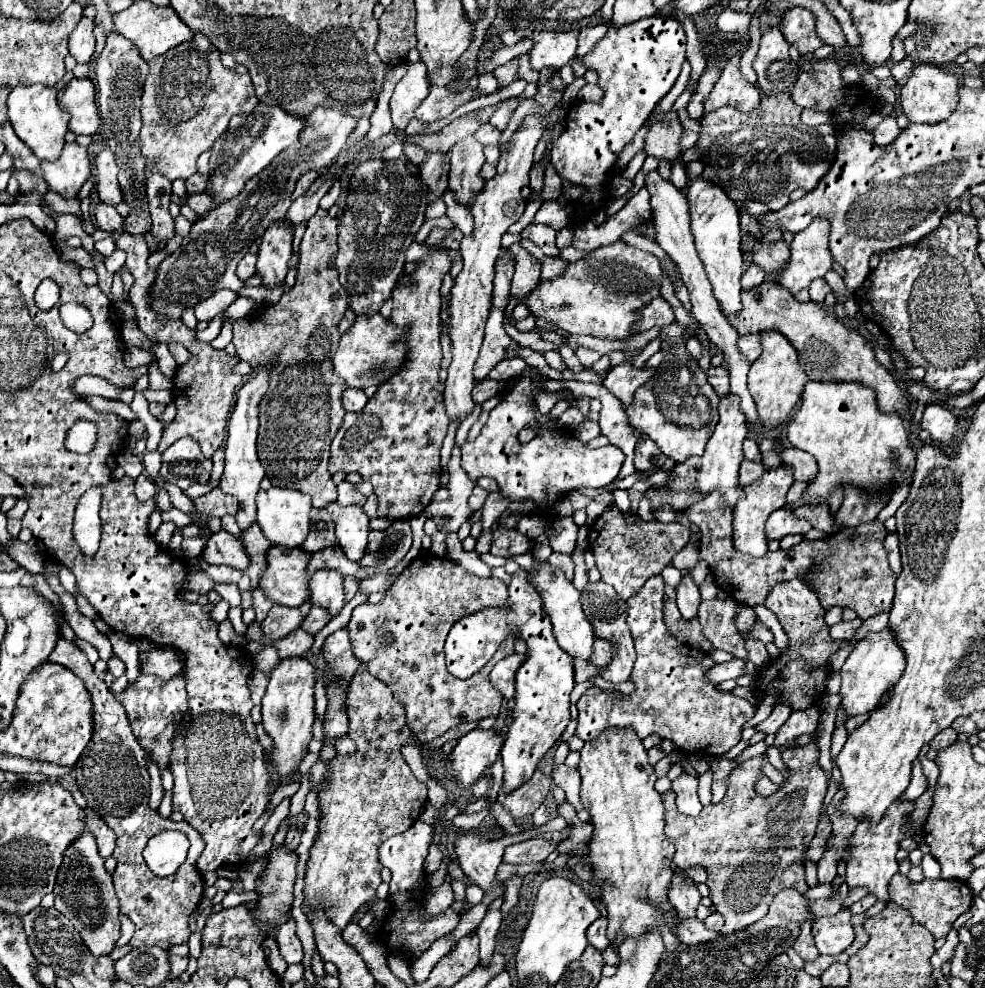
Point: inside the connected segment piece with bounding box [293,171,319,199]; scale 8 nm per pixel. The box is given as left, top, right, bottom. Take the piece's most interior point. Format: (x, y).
(306, 179)

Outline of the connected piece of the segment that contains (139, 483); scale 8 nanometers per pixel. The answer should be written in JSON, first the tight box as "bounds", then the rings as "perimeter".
{"bounds":[135,473,157,501],"perimeter":[[[141,473],[139,479],[135,481],[135,495],[141,499],[141,501],[147,501],[151,497],[157,495],[157,485],[153,483],[153,479],[147,475],[147,473]]]}

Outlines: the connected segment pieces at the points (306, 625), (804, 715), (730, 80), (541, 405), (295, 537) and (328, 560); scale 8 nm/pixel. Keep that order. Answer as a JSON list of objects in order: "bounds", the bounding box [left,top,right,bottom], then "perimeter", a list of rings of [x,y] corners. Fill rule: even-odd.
[{"bounds":[301,605,331,635],"perimeter":[[[313,605],[311,611],[309,611],[309,615],[307,615],[307,619],[303,621],[301,629],[309,631],[311,635],[317,635],[317,633],[319,633],[319,631],[329,623],[329,621],[331,621],[331,613],[329,613],[325,607]]]},{"bounds":[775,705,819,747],"perimeter":[[[811,705],[807,709],[799,709],[793,711],[793,715],[785,721],[785,725],[781,725],[781,729],[777,731],[775,737],[775,745],[777,747],[785,747],[789,743],[793,743],[799,735],[803,733],[813,733],[817,729],[817,721],[819,721],[819,705]]]},{"bounds":[705,51,761,113],"perimeter":[[[743,51],[725,63],[719,81],[715,83],[711,95],[705,101],[705,113],[711,113],[725,105],[733,105],[743,113],[745,111],[751,113],[759,105],[761,91],[755,85],[747,83],[739,71],[741,55],[743,55]]]},{"bounds":[535,390,566,414],"perimeter":[[[560,390],[554,393],[549,392],[539,392],[535,393],[535,400],[538,406],[540,413],[544,414],[544,411],[551,411],[553,406],[561,399],[566,390]]]},{"bounds":[257,487,311,547],"perimeter":[[[269,487],[267,491],[261,489],[257,493],[257,523],[273,545],[301,547],[305,535],[309,533],[309,511],[311,511],[311,499],[301,491]]]},{"bounds":[309,545,361,577],"perimeter":[[[333,545],[333,547],[327,547],[323,551],[317,551],[313,553],[311,561],[309,561],[309,575],[313,575],[313,571],[321,569],[321,567],[333,567],[337,571],[341,571],[343,575],[353,575],[353,577],[361,577],[361,567],[353,561],[347,559],[347,555],[343,553],[343,549],[339,545]]]}]

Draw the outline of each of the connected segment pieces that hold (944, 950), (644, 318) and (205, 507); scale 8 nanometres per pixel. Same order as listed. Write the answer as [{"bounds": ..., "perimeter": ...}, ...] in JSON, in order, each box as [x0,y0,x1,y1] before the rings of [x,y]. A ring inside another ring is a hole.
[{"bounds":[932,929,959,969],"perimeter":[[[953,929],[953,931],[951,931],[951,935],[947,937],[945,945],[943,945],[941,949],[936,950],[932,955],[932,967],[935,969],[936,967],[939,967],[939,965],[943,965],[943,963],[951,961],[951,959],[953,959],[953,955],[955,955],[955,947],[957,947],[957,945],[959,945],[959,939],[957,939],[957,931]]]},{"bounds":[637,297,675,333],"perimeter":[[[657,297],[649,307],[645,307],[645,311],[641,311],[641,319],[637,321],[637,333],[647,331],[651,327],[663,327],[675,321],[673,309],[669,307],[669,303],[661,297]]]},{"bounds":[191,489,239,525],"perimeter":[[[213,489],[211,493],[197,497],[193,501],[195,513],[191,513],[193,523],[205,525],[205,519],[209,515],[213,517],[223,517],[223,515],[235,515],[239,511],[239,503],[231,499],[231,495],[225,495],[221,489]]]}]

